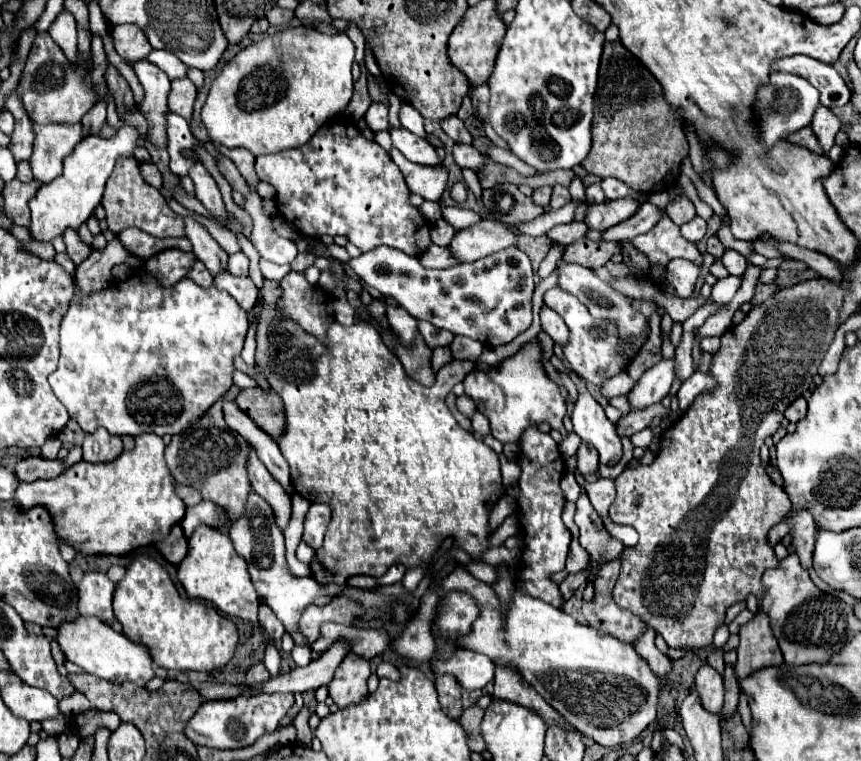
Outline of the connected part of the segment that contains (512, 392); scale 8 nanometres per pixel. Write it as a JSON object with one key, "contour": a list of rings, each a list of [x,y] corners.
{"contour":[[[532,339],[520,347],[512,357],[492,365],[488,371],[470,371],[464,377],[464,393],[478,405],[484,405],[484,415],[490,421],[492,435],[500,443],[516,443],[520,435],[538,423],[550,423],[552,429],[558,429],[563,438],[567,432],[563,425],[564,399],[558,385],[546,375],[542,365],[542,347],[538,339]]]}

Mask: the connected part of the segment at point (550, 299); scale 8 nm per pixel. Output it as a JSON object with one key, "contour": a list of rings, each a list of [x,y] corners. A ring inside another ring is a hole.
{"contour":[[[552,287],[544,293],[544,303],[550,309],[554,309],[570,329],[570,341],[562,347],[562,351],[564,351],[564,357],[568,359],[572,371],[578,373],[584,381],[594,383],[598,387],[604,381],[608,381],[610,377],[614,377],[614,375],[628,369],[628,365],[630,365],[628,362],[631,362],[638,355],[649,335],[648,330],[640,337],[632,339],[631,344],[625,347],[625,353],[622,353],[622,349],[619,348],[618,329],[616,327],[593,327],[591,315],[586,309],[586,305],[582,305],[574,295],[562,291],[560,287]],[[627,355],[633,358],[627,358]]]}

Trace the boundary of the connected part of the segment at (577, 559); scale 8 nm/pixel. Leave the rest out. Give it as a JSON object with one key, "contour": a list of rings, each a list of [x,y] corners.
{"contour":[[[572,539],[570,555],[568,555],[568,563],[566,563],[566,571],[568,573],[580,573],[586,567],[588,567],[588,555],[586,555],[586,551],[580,547],[578,539]]]}

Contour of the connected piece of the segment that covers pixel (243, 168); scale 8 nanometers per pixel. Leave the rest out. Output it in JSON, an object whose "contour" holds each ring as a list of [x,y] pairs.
{"contour":[[[220,149],[220,151],[234,161],[240,175],[246,179],[246,185],[250,185],[250,189],[256,189],[260,179],[254,173],[254,155],[250,151],[246,151],[246,149]]]}

